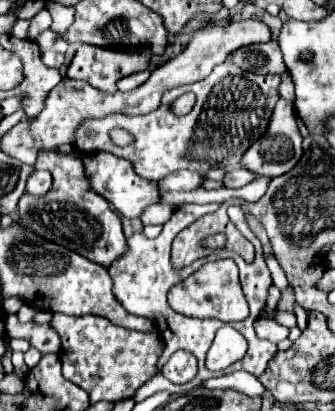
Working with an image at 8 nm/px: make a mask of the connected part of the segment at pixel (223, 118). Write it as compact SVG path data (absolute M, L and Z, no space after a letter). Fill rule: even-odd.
M225 60L223 64L217 64L213 68L207 80L167 90L163 94L161 108L145 116L107 114L103 118L83 120L75 130L73 146L83 154L109 152L121 156L131 162L137 176L149 182L157 182L159 178L183 168L195 170L199 174L205 174L219 166L235 168L243 152L253 144L255 138L263 134L263 128L267 128L267 112L271 116L273 106L279 100L279 82L279 76L257 76L241 70L231 60ZM183 92L195 92L197 102L189 114L175 116L169 112L169 104ZM111 128L125 128L135 136L135 142L127 148L117 148L109 138Z

